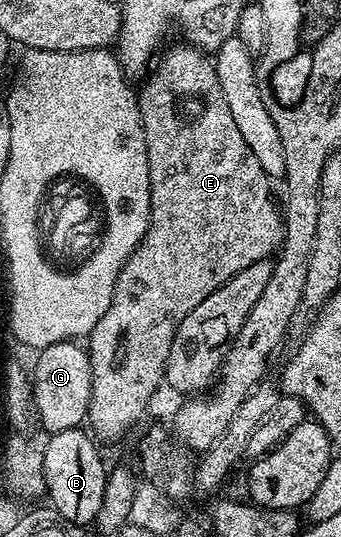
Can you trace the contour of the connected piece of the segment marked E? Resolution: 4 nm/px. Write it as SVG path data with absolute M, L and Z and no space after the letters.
M183 45L174 47L168 55L165 53L155 63L151 73L147 75L148 83L142 88L139 87L138 90L140 119L144 125L146 156L150 172L150 224L146 228L146 236L142 236L138 248L126 260L122 272L118 272L110 308L106 308L102 320L98 320L98 324L94 324L91 334L86 338L86 349L92 369L92 391L90 392L87 421L92 422L93 431L91 430L91 433L97 439L122 437L147 412L148 401L155 396L160 382L162 386L165 381L166 360L170 356L170 344L174 344L174 332L178 332L178 324L182 324L182 320L186 320L186 316L190 316L190 312L194 312L194 308L198 308L198 304L202 304L202 300L206 300L206 296L210 296L215 290L221 290L231 278L238 276L238 272L271 259L274 252L279 251L281 242L284 241L284 219L277 199L276 202L272 199L273 183L262 172L262 164L258 164L254 152L250 152L250 148L246 148L246 140L242 140L242 132L238 132L238 124L234 124L234 116L230 116L230 107L226 105L226 99L222 97L222 88L218 88L215 61L199 46Z

